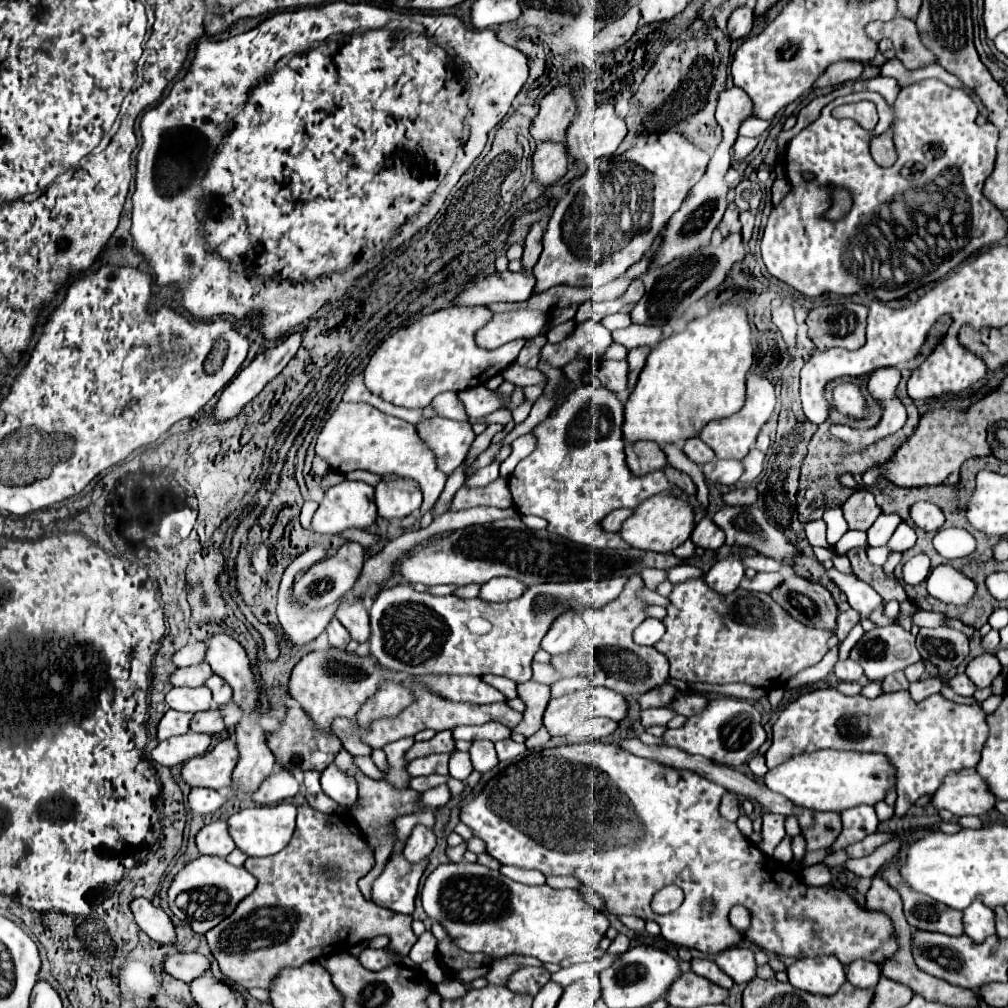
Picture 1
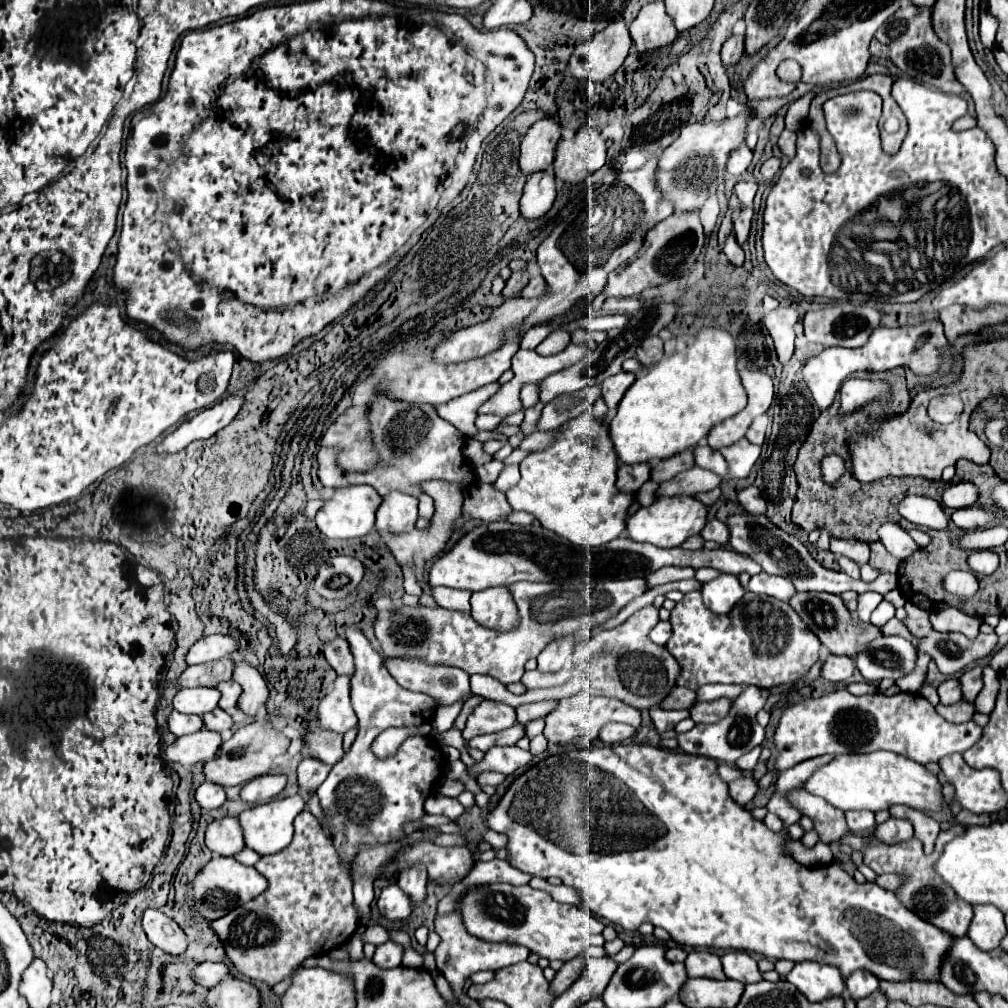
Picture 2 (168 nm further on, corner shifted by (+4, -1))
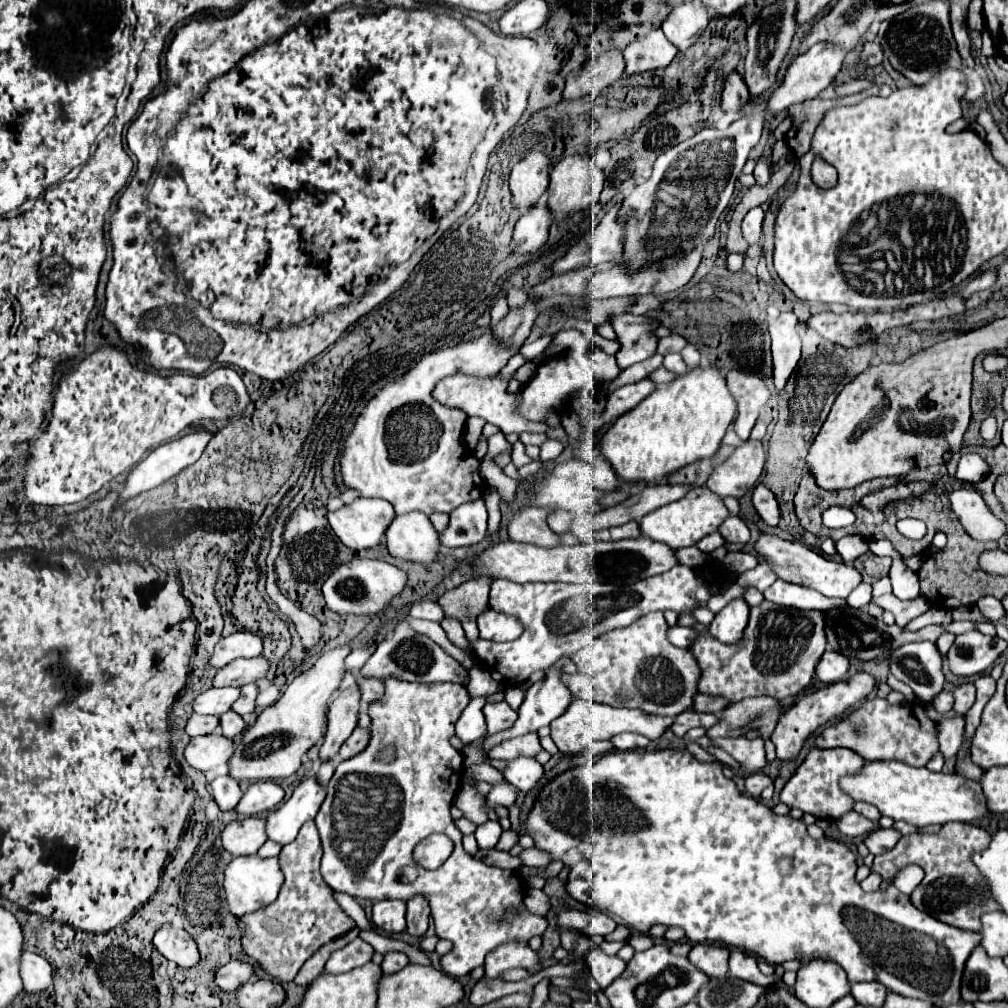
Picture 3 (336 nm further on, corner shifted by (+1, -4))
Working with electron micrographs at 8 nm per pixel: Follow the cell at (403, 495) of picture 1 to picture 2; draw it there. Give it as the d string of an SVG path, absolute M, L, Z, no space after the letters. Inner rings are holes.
M390 492L376 512L376 530L380 534L404 534L418 520L418 500L408 494Z

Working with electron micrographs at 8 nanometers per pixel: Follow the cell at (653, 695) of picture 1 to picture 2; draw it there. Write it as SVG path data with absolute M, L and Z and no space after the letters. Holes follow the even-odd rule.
M676 686L670 696L660 704L660 708L664 710L688 710L696 704L696 692L694 690L688 690L688 688L680 688Z

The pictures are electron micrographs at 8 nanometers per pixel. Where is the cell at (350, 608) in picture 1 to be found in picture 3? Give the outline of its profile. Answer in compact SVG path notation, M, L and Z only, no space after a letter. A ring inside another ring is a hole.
M393 677L383 679L383 683L385 683L385 693L381 695L381 699L369 703L371 739L367 747L359 755L339 763L327 785L327 797L315 817L323 845L321 875L331 889L347 893L351 897L363 897L373 901L379 899L407 901L417 893L427 897L437 937L449 939L453 943L453 949L441 957L441 967L451 977L463 977L469 975L475 967L481 967L485 963L485 957L499 945L529 943L531 937L543 935L543 931L547 929L547 919L527 913L527 917L519 917L519 921L511 921L511 925L499 925L495 921L495 917L503 913L503 909L509 909L511 905L523 909L525 883L517 871L489 867L483 861L477 861L469 853L465 853L461 845L461 831L453 825L453 819L449 815L455 791L461 785L461 771L463 771L463 757L449 743L449 737L455 733L455 723L461 711L471 701L467 697L465 687L447 683L419 685L419 683L405 683ZM381 743L397 745L397 759L393 763L377 761L377 751L381 749ZM431 833L445 833L455 843L451 857L437 871L427 871L413 859L415 845Z

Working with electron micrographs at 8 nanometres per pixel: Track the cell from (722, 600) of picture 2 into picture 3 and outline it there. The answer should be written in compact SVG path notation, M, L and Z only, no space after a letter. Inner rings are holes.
M731 599L709 625L711 635L723 643L737 643L747 625L749 605L743 599Z

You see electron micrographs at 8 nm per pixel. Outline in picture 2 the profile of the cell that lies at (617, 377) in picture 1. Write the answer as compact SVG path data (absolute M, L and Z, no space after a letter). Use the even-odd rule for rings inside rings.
M620 372L620 374L614 374L602 382L602 398L604 398L610 414L614 414L616 406L620 404L626 390L634 384L634 380L636 380L636 374Z

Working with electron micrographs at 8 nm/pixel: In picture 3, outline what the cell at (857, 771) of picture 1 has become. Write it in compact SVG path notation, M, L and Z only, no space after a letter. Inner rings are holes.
M867 761L855 775L841 777L839 787L853 801L871 803L881 811L881 815L917 827L935 823L943 825L949 821L973 821L989 813L983 805L977 781L959 777L957 773L933 773L927 767L911 767L903 761Z

